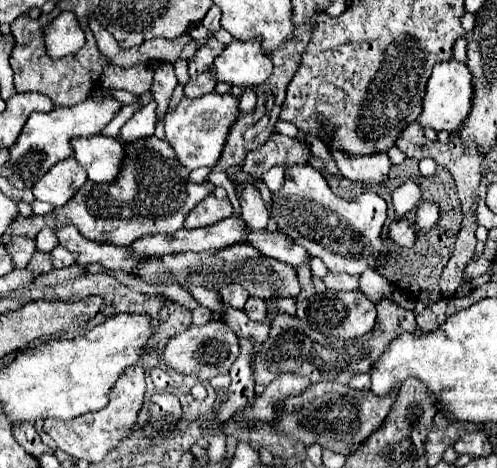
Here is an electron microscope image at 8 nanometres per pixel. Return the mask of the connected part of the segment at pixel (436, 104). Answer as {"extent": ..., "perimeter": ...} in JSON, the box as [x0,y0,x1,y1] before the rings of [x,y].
{"extent":[419,60,473,132],"perimeter":[[[447,60],[447,62],[439,62],[433,66],[431,78],[427,82],[427,92],[423,98],[423,112],[419,116],[419,124],[425,128],[433,128],[433,130],[447,130],[453,132],[461,126],[461,122],[467,118],[467,112],[471,110],[471,96],[473,96],[473,76],[471,70],[467,68],[465,62],[459,60]]]}

